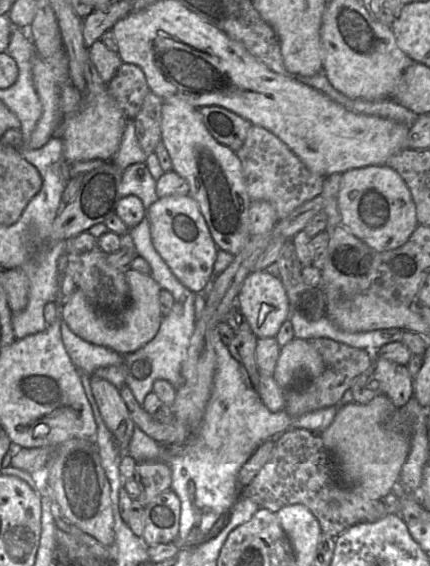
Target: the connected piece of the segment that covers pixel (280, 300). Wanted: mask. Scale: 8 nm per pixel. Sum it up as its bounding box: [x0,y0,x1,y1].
[237,270,290,338]

